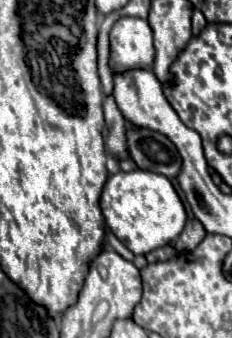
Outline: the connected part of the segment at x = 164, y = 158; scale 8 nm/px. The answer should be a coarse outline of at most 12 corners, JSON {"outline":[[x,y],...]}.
{"outline":[[128,130],[128,150],[142,170],[174,178],[176,146],[160,132]]}

